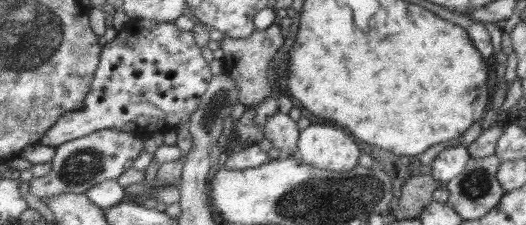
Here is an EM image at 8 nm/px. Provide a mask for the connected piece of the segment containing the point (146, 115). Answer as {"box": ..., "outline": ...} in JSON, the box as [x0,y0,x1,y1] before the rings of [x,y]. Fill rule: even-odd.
{"box":[40,19,212,148],"outline":[[[131,19],[111,43],[103,46],[83,109],[65,113],[43,136],[40,145],[57,148],[65,142],[97,133],[99,130],[127,132],[143,140],[154,134],[169,133],[179,126],[189,124],[212,77],[209,63],[201,55],[201,47],[195,42],[192,30],[183,30],[174,22]]]}

